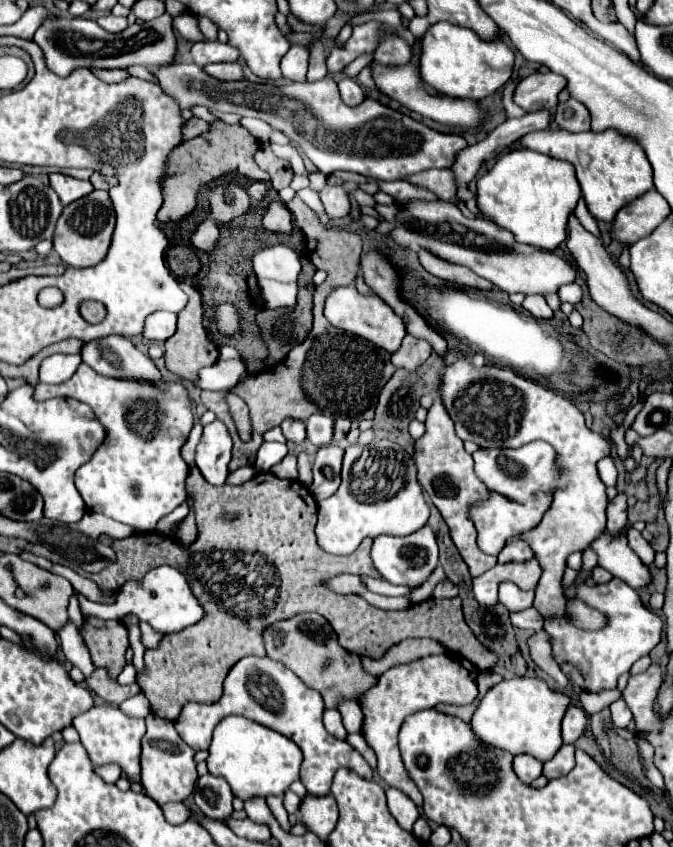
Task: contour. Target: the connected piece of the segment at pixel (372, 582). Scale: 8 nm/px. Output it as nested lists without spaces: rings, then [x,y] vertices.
[[[362,577],[366,587],[374,593],[380,593],[380,595],[408,595],[414,591],[414,587],[404,587],[404,585],[392,585],[384,579],[372,579],[372,577]]]

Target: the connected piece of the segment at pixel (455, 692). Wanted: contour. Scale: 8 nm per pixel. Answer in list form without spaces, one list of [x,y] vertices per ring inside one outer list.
[[[448,653],[430,655],[430,657],[422,657],[408,665],[396,665],[388,669],[384,675],[378,677],[378,685],[372,687],[360,699],[360,707],[364,711],[362,733],[368,745],[372,745],[372,749],[376,751],[380,777],[386,783],[390,783],[390,787],[396,787],[402,793],[406,793],[418,807],[422,807],[422,795],[416,783],[408,777],[408,771],[404,769],[402,757],[398,753],[398,731],[404,719],[416,711],[432,709],[438,703],[450,703],[450,705],[472,703],[478,695],[476,677],[478,677],[478,669],[464,657],[456,657]]]

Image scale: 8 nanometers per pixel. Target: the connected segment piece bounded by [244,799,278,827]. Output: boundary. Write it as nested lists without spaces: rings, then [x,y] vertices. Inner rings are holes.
[[[266,799],[246,801],[246,803],[244,803],[244,809],[246,809],[246,813],[248,813],[248,817],[250,817],[252,821],[266,823],[268,827],[270,827],[272,823],[278,823],[278,821],[272,817],[272,811],[270,811],[268,805],[266,805]]]

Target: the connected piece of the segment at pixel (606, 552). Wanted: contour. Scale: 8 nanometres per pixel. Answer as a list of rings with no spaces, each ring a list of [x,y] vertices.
[[[606,531],[592,543],[598,553],[598,565],[608,569],[614,577],[626,581],[634,589],[642,589],[650,583],[648,567],[632,553],[626,541],[626,531],[620,537],[610,537]]]

